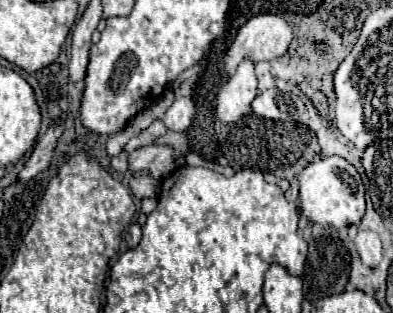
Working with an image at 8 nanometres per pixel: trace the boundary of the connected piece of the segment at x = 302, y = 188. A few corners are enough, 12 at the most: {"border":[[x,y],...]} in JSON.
{"border":[[339,156],[299,174],[301,214],[343,228],[365,216],[365,188]]}

